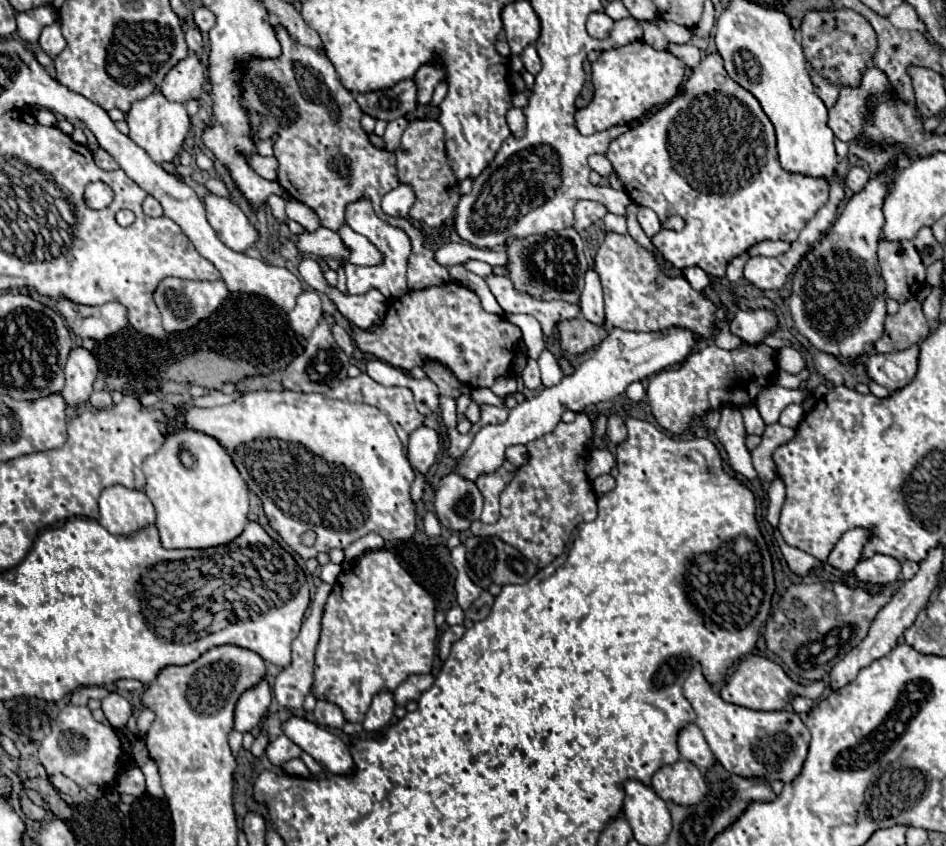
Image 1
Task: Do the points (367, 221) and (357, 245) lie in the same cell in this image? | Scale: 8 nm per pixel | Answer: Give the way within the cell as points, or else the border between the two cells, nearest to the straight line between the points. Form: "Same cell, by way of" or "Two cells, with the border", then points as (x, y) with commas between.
Two cells, with the border (347, 221), (354, 232), (364, 235), (382, 253), (381, 264), (358, 266), (357, 264), (347, 263)

